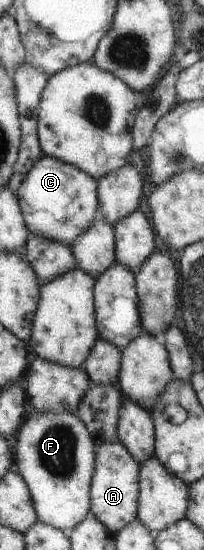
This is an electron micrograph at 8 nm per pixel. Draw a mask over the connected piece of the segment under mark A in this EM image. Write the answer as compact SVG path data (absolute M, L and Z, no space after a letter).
M118 439L97 448L95 471L90 483L90 512L116 534L138 517L140 465Z

